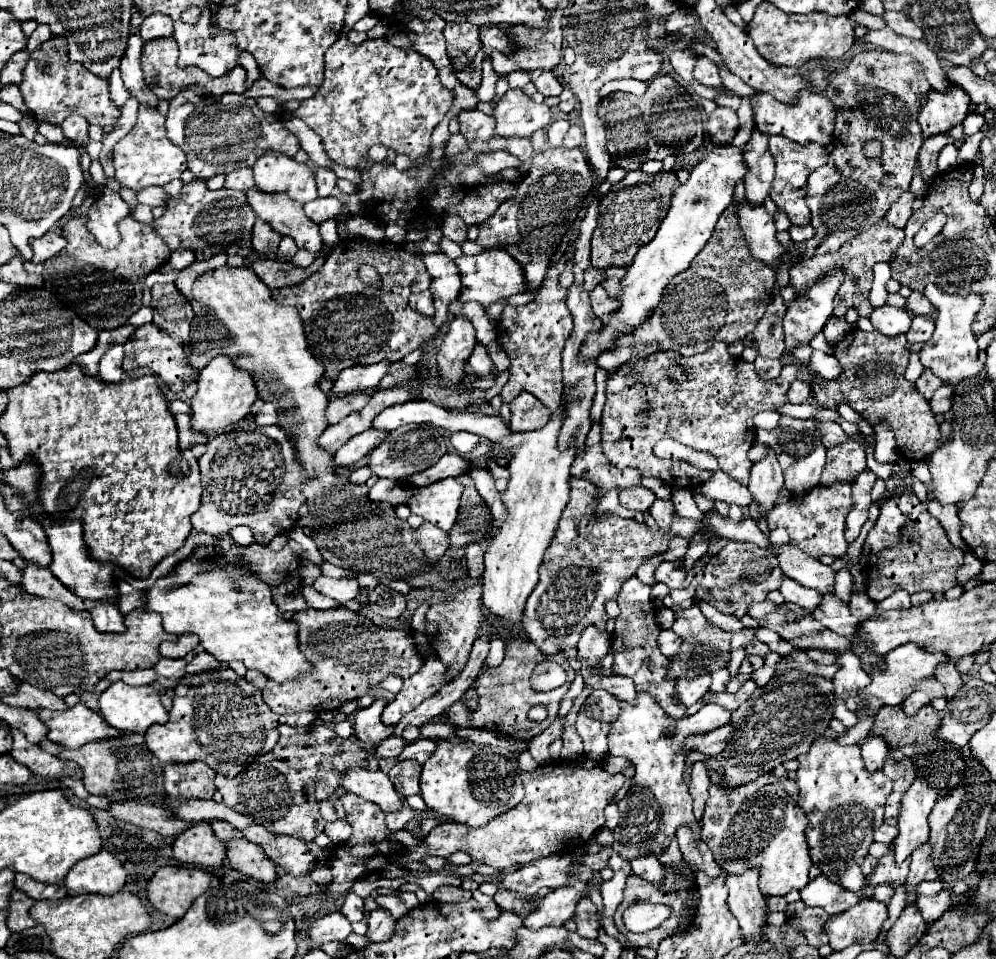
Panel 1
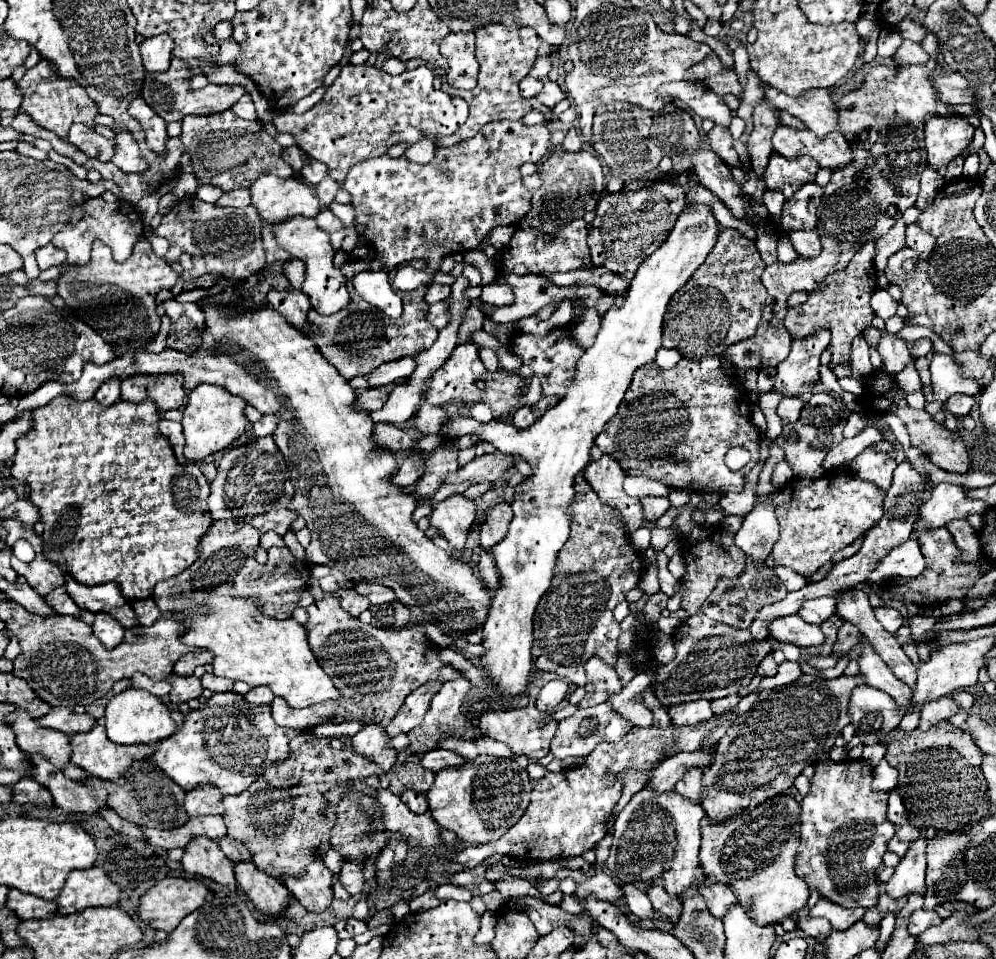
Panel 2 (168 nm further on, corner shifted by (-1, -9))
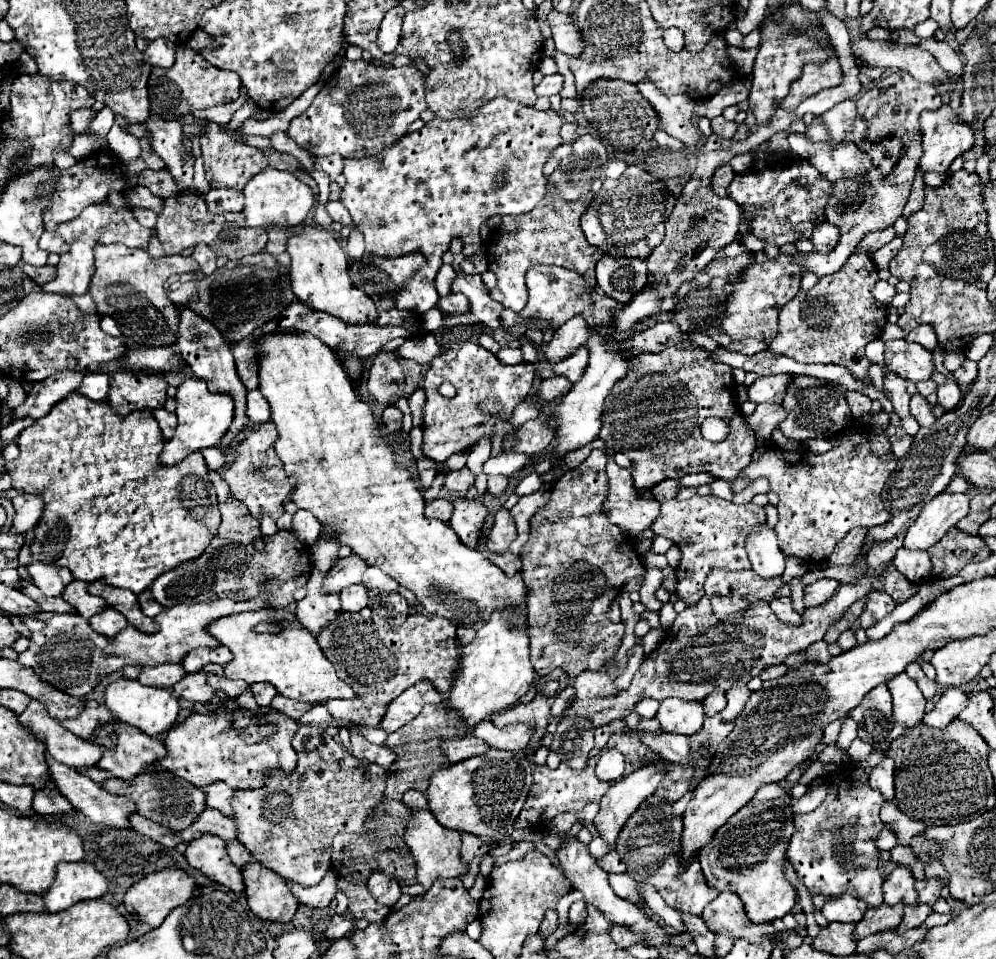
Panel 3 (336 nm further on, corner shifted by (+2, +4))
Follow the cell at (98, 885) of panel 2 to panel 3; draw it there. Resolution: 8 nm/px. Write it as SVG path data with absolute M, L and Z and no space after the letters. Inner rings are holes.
M62 862L56 868L56 878L48 892L44 892L44 908L46 912L62 912L76 902L102 898L108 892L106 878L94 870L88 862Z

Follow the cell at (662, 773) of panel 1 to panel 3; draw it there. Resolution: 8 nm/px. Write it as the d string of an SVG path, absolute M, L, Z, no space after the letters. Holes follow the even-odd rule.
M650 796L626 822L622 834L618 836L616 850L622 862L628 866L626 872L636 882L654 886L670 908L680 910L684 914L700 916L704 906L712 902L718 896L718 892L706 884L698 860L692 860L682 872L680 836L682 836L682 820L672 816L672 806L666 806L664 802L658 802L658 798Z

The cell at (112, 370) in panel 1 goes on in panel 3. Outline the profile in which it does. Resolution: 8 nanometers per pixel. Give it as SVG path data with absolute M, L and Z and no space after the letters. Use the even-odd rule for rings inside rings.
M86 374L82 380L82 386L76 390L78 394L84 394L86 398L100 402L106 398L108 394L108 374Z

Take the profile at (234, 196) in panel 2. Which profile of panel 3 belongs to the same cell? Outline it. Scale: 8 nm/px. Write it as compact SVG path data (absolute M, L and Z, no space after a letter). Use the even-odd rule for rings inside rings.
M210 190L204 196L210 214L242 212L242 192L238 190Z

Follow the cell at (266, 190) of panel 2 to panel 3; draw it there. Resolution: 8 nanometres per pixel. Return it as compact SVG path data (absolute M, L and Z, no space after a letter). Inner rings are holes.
M274 168L262 170L262 174L256 174L242 190L246 202L244 202L244 216L246 224L250 228L292 228L300 226L308 212L314 208L316 200L312 196L312 190L300 182L290 172L278 172Z

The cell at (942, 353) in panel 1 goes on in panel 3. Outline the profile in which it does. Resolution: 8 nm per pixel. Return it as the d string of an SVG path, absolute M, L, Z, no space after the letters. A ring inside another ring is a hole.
M948 380L944 386L938 386L938 406L944 410L956 410L962 402L962 392L956 382Z

